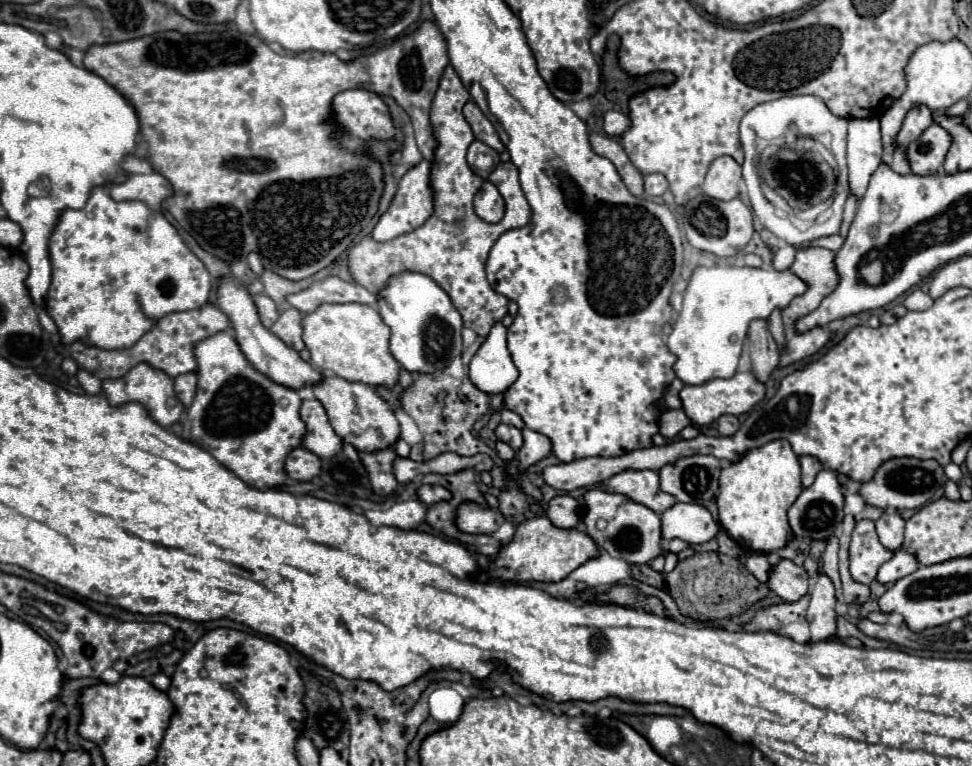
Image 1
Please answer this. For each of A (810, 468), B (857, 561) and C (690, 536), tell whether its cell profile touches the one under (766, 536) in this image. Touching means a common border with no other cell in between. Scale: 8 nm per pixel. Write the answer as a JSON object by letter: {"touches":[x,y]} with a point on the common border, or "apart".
{"A":{"touches":[800,472]},"B":"apart","C":{"touches":[717,523]}}

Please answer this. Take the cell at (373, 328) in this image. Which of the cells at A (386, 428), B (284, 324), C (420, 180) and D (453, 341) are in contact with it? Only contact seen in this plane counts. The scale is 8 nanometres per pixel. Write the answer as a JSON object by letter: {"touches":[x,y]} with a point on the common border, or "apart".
{"A":{"touches":[351,381]},"B":{"touches":[302,333]},"C":"apart","D":{"touches":[389,338]}}

